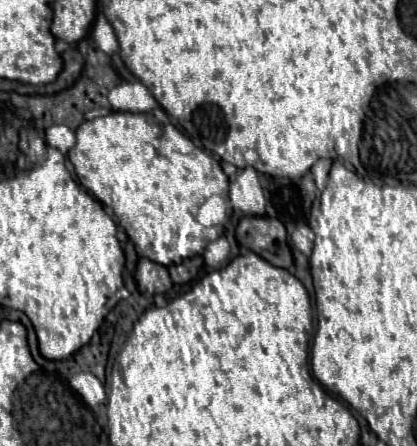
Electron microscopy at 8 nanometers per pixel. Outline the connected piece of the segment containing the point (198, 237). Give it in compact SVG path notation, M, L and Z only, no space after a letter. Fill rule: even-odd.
M160 107L148 113L114 111L92 121L84 121L76 129L76 145L68 151L68 159L74 165L80 185L86 187L102 205L114 211L118 223L136 245L136 251L154 263L168 267L180 263L186 257L202 255L206 245L223 233L228 215L220 225L204 227L196 221L196 213L200 205L212 195L220 195L228 201L229 179L222 167L218 171L218 161L198 149L186 135L182 135Z

